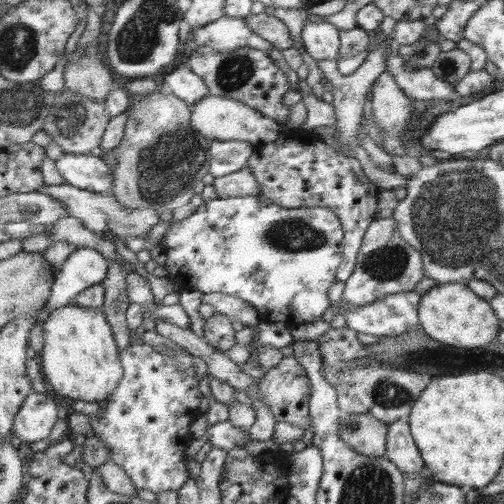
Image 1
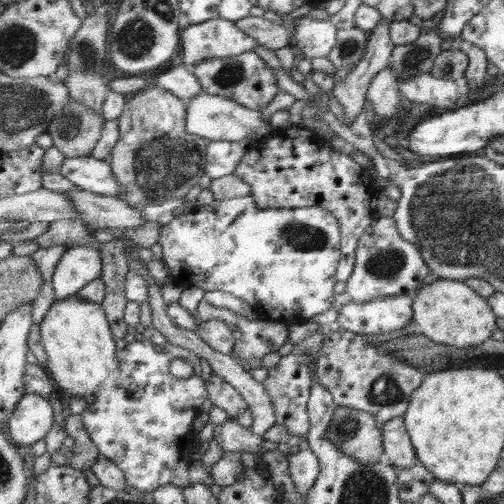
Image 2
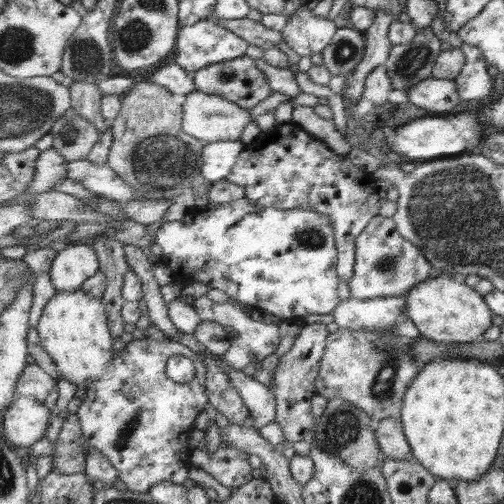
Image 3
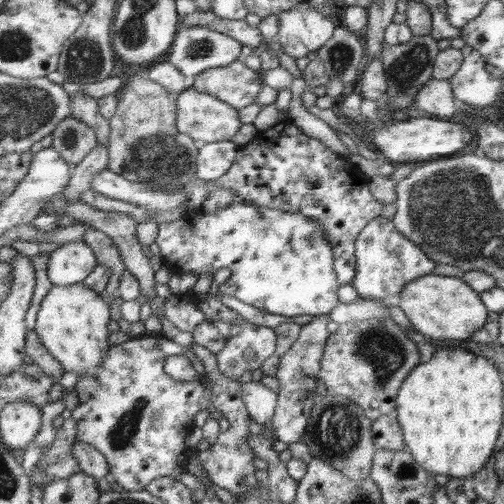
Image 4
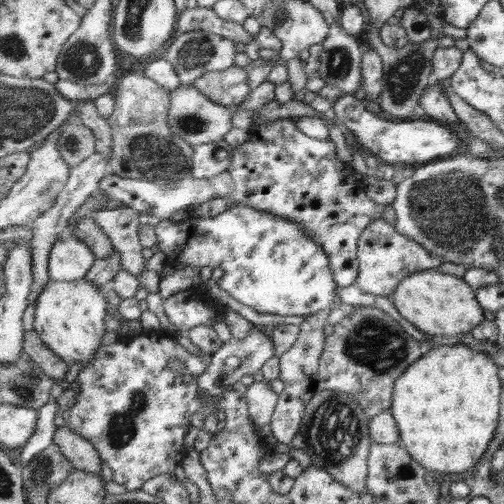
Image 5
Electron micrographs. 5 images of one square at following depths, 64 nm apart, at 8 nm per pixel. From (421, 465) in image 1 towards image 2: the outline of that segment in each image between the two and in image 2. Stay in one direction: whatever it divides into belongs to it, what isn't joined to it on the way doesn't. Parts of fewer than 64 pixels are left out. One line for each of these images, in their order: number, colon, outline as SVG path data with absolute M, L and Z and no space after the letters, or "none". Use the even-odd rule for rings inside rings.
2: M393 418L383 426L385 426L385 460L397 468L417 466L419 456L409 436L405 418Z

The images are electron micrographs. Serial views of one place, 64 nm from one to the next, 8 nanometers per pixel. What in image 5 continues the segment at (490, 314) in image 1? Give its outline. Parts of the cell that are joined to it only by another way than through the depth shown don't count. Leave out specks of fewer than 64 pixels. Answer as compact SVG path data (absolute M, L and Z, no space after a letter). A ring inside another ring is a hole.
M427 270L413 274L411 278L405 278L397 292L391 298L401 312L401 316L411 322L419 332L425 336L467 336L473 326L477 326L483 320L483 310L479 308L479 300L475 296L475 290L461 278L441 274L437 270Z

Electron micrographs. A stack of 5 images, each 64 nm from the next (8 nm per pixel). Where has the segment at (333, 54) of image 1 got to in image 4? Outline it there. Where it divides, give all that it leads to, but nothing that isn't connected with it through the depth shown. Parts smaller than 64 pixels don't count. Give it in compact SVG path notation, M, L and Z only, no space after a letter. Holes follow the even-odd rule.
M297 4L295 10L279 14L279 18L281 18L281 30L277 34L277 40L287 50L287 54L295 60L303 56L307 58L309 52L317 52L319 48L323 48L333 38L335 28L339 28L335 18L325 18L311 4Z

